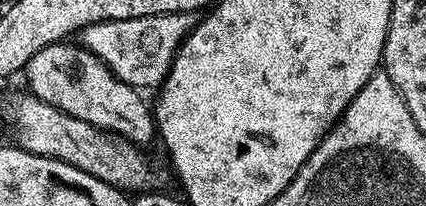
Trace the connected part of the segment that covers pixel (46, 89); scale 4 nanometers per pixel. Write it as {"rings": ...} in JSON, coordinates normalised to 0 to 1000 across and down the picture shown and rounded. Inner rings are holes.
{"rings":[[[174,204],[110,214],[73,277],[56,335],[56,374],[80,442],[73,451],[169,573],[188,573],[225,621],[272,626],[275,655],[308,689],[364,675],[366,587],[333,490],[336,451],[270,369],[225,257],[164,209]]]}

